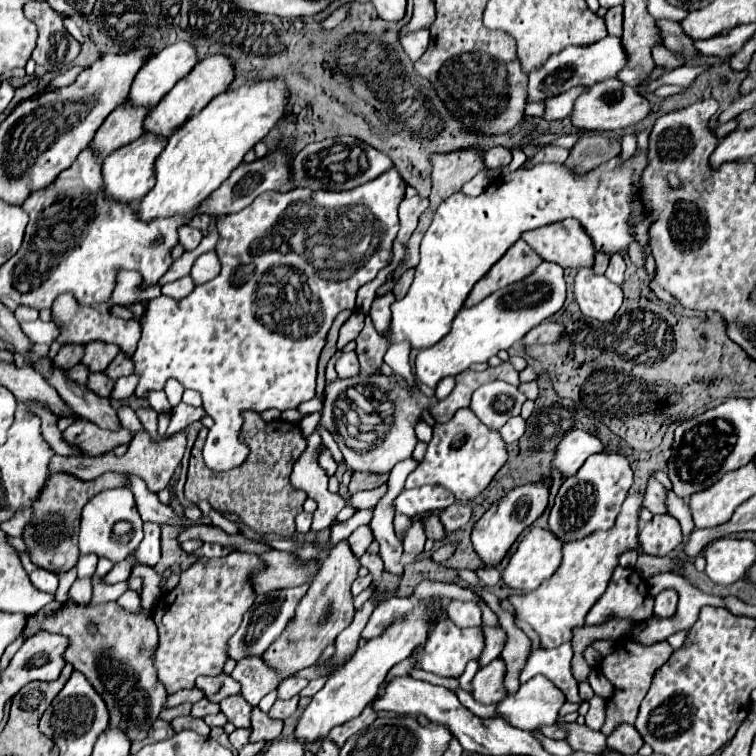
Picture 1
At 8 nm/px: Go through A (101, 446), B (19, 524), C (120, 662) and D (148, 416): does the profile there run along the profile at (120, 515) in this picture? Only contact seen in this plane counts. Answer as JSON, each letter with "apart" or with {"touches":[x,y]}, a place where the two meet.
{"A":"apart","B":"apart","C":"apart","D":"apart"}

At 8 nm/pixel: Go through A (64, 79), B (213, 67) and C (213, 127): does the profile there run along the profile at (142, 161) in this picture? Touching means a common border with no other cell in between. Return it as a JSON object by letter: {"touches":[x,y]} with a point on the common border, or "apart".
{"A":"apart","B":{"touches":[155,135]},"C":{"touches":[154,173]}}

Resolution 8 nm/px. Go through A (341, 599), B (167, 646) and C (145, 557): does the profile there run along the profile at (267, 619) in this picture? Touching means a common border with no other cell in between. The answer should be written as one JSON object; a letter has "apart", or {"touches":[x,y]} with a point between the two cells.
{"A":{"touches":[275,638]},"B":{"touches":[239,626]},"C":"apart"}

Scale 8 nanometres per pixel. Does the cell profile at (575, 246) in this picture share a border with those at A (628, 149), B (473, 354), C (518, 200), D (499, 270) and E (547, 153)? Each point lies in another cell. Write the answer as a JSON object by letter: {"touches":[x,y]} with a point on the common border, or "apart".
{"A":"apart","B":{"touches":[554,262]},"C":{"touches":[558,222]},"D":{"touches":[532,248]},"E":"apart"}

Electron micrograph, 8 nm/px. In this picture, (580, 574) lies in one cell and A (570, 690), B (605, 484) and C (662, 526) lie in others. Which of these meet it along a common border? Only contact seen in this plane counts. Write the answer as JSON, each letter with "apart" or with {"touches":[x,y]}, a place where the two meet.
{"A":{"touches":[557,645]},"B":{"touches":[600,529]},"C":{"touches":[637,535]}}

